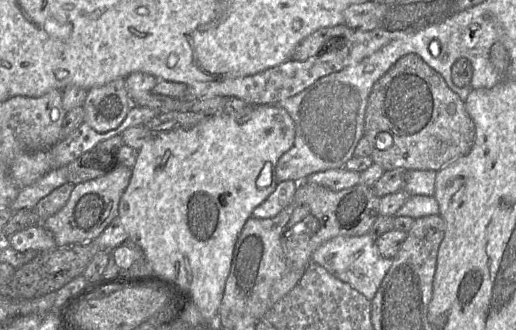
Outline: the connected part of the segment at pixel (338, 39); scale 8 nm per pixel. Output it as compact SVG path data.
M344 24L319 28L299 42L291 59L306 60L325 50L339 48L344 44L345 38L351 31L353 29Z

